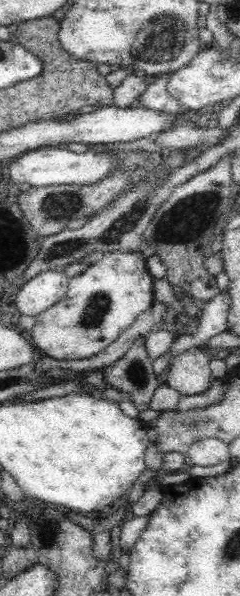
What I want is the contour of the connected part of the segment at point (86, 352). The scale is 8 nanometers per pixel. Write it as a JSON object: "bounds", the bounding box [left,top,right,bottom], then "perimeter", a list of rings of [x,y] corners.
{"bounds":[29,250,155,360],"perimeter":[[[106,250],[102,259],[91,264],[80,274],[70,278],[68,292],[53,307],[34,316],[34,326],[29,330],[33,343],[45,356],[56,360],[84,360],[103,351],[108,345],[119,339],[119,336],[155,301],[153,296],[154,278],[146,268],[146,258],[139,250]]]}

